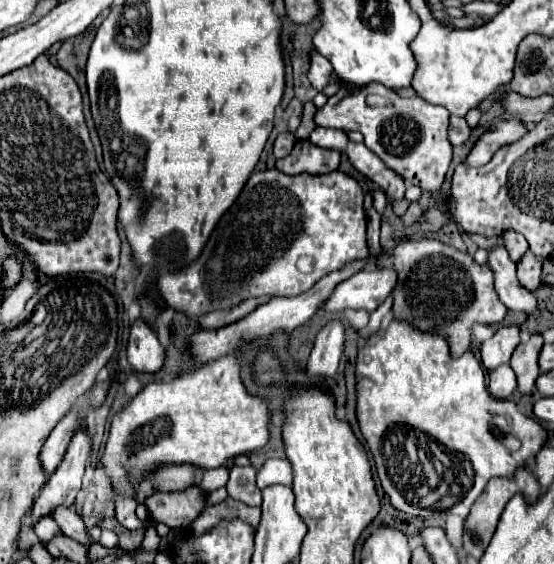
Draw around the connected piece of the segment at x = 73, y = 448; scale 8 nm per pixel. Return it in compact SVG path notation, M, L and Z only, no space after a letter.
M81 431L73 437L63 461L39 491L39 497L35 499L31 509L31 525L35 525L41 517L51 517L57 507L71 507L75 503L85 475L87 453L89 437L85 431Z

